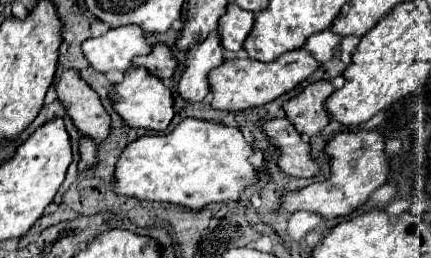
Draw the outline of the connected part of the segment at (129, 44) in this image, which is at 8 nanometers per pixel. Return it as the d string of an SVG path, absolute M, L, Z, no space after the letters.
M137 25L109 29L105 35L87 39L81 45L85 59L101 73L111 69L127 71L131 67L131 59L137 55L147 55L149 49L151 45Z

